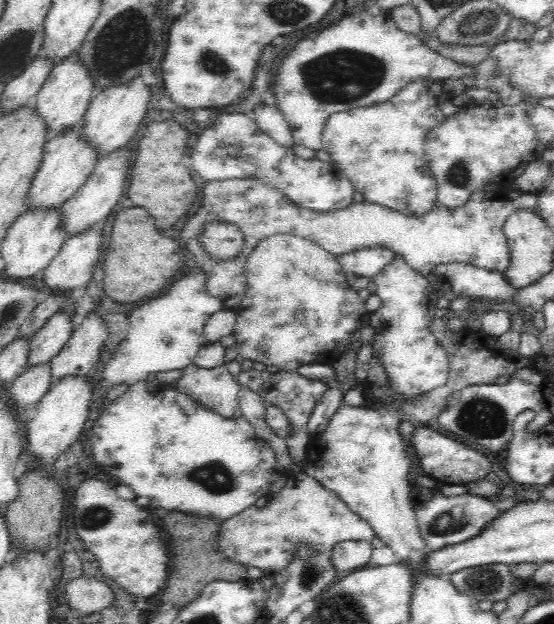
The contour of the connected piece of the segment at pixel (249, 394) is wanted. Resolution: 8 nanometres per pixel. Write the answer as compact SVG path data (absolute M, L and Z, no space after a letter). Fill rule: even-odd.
M241 388L239 394L239 407L241 416L244 416L250 424L256 427L256 434L268 441L272 449L276 451L276 457L280 458L287 450L284 438L276 436L270 429L265 427L265 404L258 393L247 388Z

